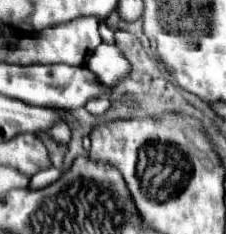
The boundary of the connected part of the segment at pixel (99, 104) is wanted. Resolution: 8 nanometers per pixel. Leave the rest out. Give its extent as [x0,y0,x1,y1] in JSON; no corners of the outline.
[86,94,112,116]

